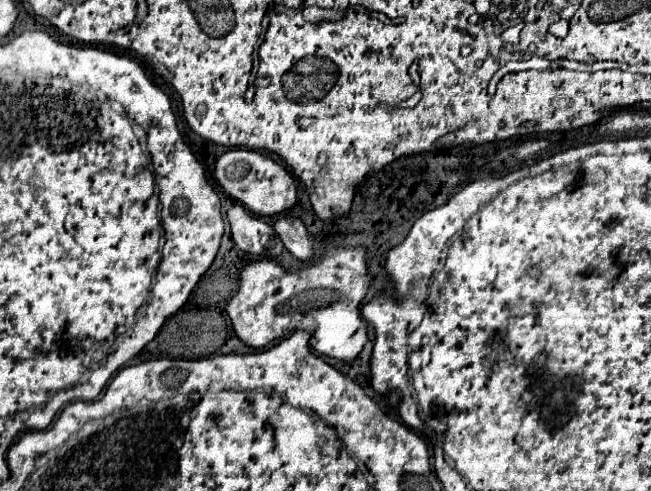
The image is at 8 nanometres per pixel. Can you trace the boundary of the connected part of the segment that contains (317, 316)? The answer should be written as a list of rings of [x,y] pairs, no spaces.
[[[329,248],[323,260],[299,272],[285,272],[273,260],[251,262],[243,268],[239,290],[227,304],[235,334],[253,348],[291,336],[305,316],[313,318],[311,348],[337,360],[353,360],[367,342],[367,322],[361,318],[361,300],[369,286],[363,248]]]

